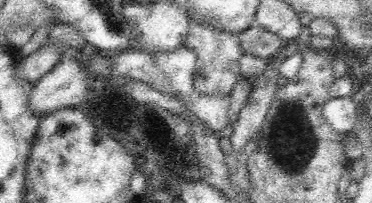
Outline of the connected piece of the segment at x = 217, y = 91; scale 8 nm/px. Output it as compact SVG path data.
M191 20L189 35L183 46L193 50L196 55L196 65L193 71L193 88L205 95L227 95L231 97L231 89L242 78L239 65L240 57L246 50L241 42L242 35L218 31L215 27L202 25Z

